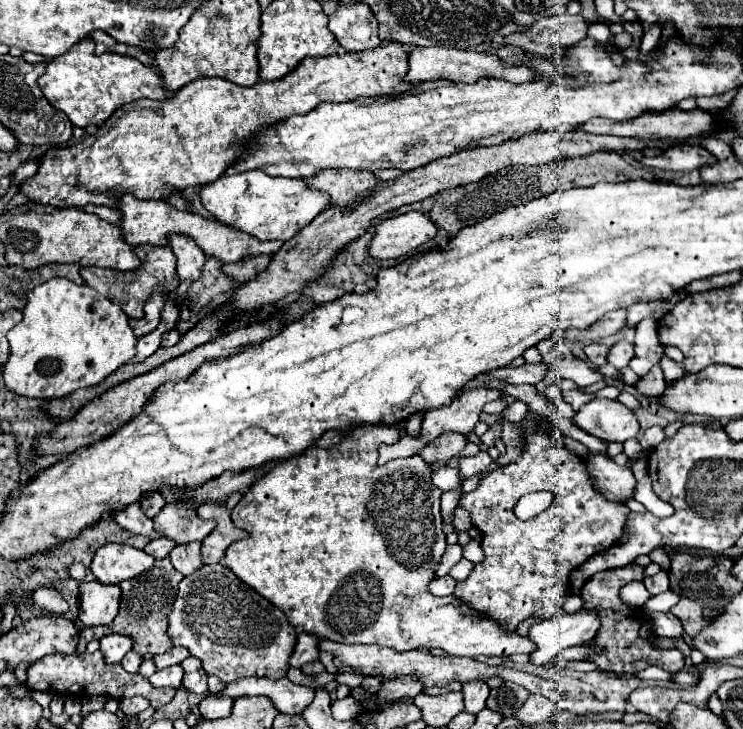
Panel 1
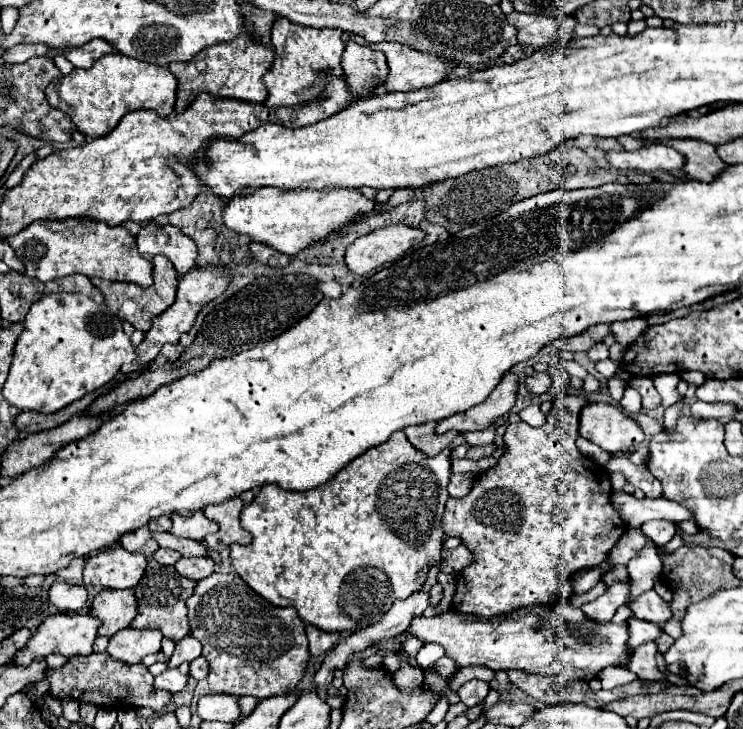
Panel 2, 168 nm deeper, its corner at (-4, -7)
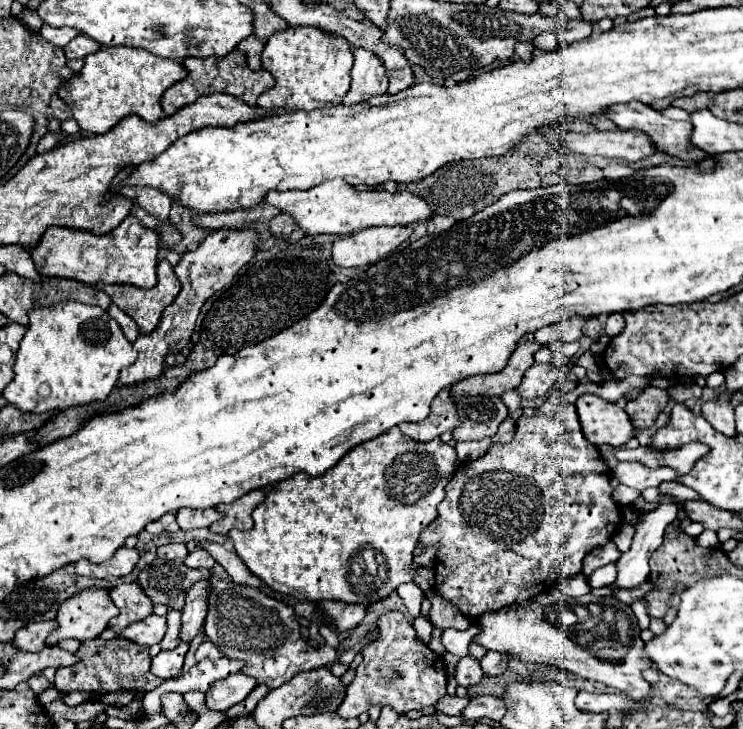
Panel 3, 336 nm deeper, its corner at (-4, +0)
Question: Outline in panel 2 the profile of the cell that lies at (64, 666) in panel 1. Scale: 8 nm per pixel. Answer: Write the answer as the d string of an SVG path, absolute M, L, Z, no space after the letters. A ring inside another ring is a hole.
M107 652L89 654L89 656L71 656L65 666L47 670L45 680L49 682L49 694L57 700L73 698L77 702L91 702L105 708L141 708L147 706L155 712L161 712L173 698L171 692L153 688L153 676L143 664L123 664L113 660Z

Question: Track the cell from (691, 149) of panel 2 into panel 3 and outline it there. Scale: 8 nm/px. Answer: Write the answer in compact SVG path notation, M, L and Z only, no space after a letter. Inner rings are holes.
M629 101L629 103L623 103L623 105L611 105L611 109L605 111L607 119L613 121L617 127L623 127L623 129L639 129L643 131L651 143L663 151L663 153L669 153L673 157L679 157L683 161L689 161L689 163L695 163L695 161L701 161L705 153L701 153L697 147L691 145L689 141L689 135L691 135L691 123L689 121L673 121L673 119L667 119L663 117L661 113L657 113L655 109L651 109L649 105L641 103L641 101Z

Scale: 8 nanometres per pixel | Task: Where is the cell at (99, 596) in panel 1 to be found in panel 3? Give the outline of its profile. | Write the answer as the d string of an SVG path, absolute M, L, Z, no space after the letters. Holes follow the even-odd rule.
M123 583L111 589L111 599L119 607L119 615L109 621L109 627L121 633L129 623L141 621L153 613L151 599L143 593L139 583Z

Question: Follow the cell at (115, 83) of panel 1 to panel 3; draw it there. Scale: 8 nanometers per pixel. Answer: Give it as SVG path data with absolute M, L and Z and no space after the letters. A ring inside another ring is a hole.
M101 47L97 53L85 57L79 75L59 87L59 97L71 107L73 117L83 131L103 135L127 115L137 115L143 121L161 119L163 109L159 101L163 91L185 77L187 69L181 63L157 57L145 49Z

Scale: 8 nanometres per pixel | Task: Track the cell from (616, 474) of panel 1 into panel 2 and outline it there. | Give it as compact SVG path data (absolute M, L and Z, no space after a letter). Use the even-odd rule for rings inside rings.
M613 492L611 502L613 502L613 508L623 516L623 522L627 526L641 526L643 522L653 520L653 518L665 518L671 522L691 520L691 512L687 512L687 508L665 498L637 500L635 496L627 492Z

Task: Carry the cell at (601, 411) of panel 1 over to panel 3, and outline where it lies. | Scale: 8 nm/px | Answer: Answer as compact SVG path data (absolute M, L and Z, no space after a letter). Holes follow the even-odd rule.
M581 395L577 399L581 431L593 445L625 445L633 437L633 425L623 409L599 395Z

